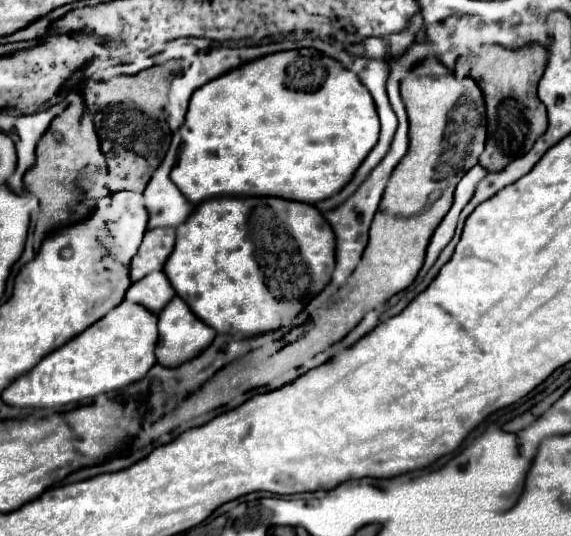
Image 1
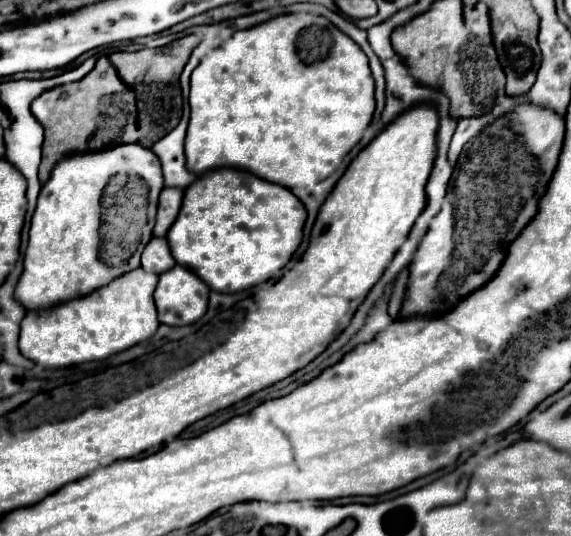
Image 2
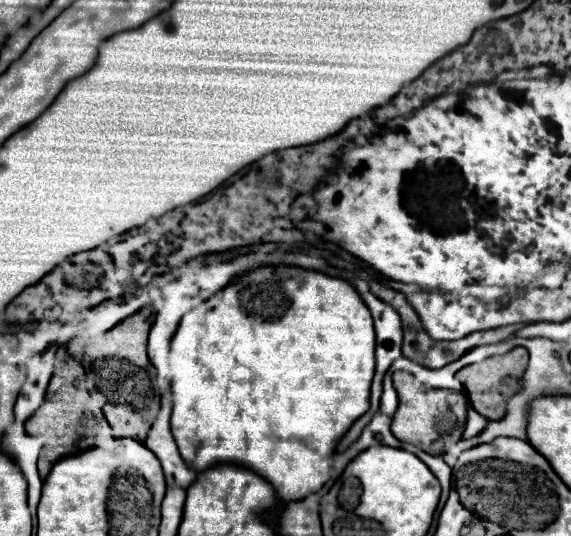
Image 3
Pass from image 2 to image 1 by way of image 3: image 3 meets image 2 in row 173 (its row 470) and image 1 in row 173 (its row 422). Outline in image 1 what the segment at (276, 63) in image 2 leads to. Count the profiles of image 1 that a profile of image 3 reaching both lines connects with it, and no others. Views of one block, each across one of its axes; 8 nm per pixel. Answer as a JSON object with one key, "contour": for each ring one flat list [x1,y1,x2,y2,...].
{"contour":[[314,48,274,52,274,54,250,60,238,68,228,70,226,74,210,80,208,84,200,86,192,94,186,122,180,128,182,142,180,142,176,166,172,168,172,182,176,182,176,186,180,186,180,190,184,190,184,196,192,204,200,204,214,196,278,196,278,198,316,204,316,202,336,194,336,190,340,190,340,186,348,184,348,178,352,178,352,174,356,172,356,166,360,166,360,162,368,156,368,150,372,150,372,146,378,142,378,132,380,132,380,124,378,124,378,114,376,114,372,94,368,92,368,88,360,82,360,78,354,72,342,68,334,58,320,54,320,50,314,50]]}

